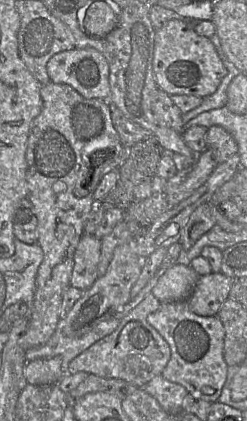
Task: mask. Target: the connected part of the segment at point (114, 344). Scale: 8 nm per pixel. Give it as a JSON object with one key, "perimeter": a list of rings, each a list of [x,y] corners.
{"perimeter":[[[148,293],[139,304],[120,319],[112,333],[76,356],[69,363],[67,373],[86,372],[107,379],[122,379],[138,388],[143,388],[152,378],[162,373],[171,357],[168,343],[147,321],[147,316],[155,312],[160,305],[161,302]]]}

